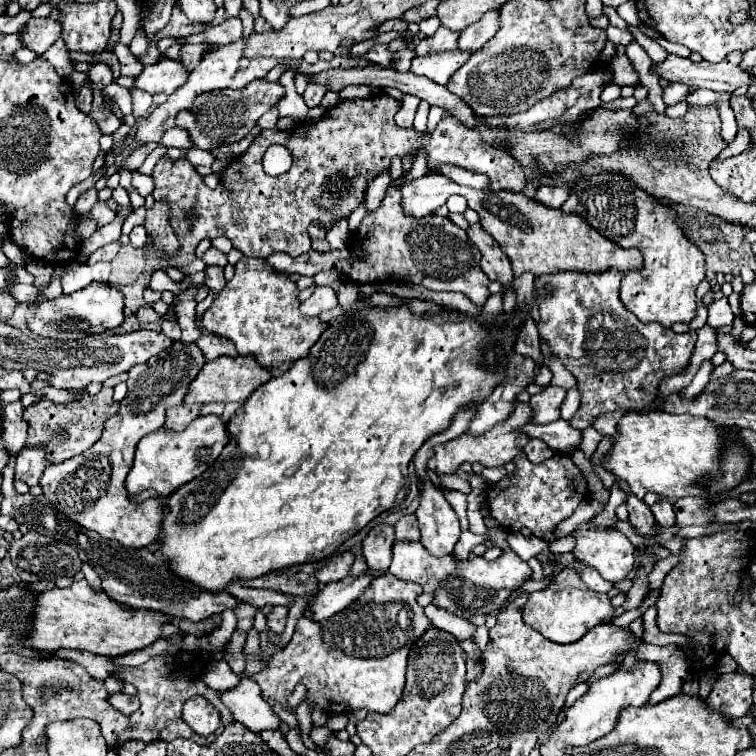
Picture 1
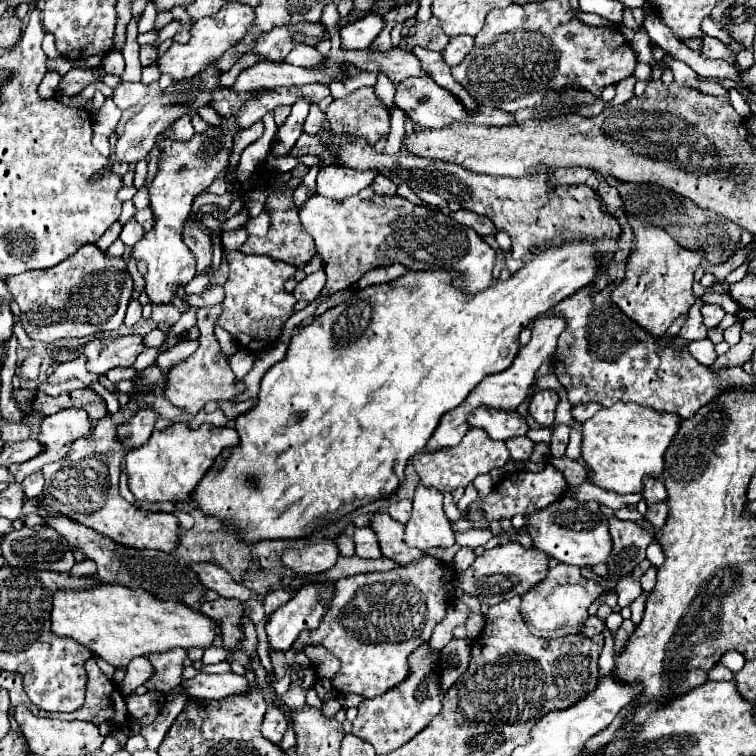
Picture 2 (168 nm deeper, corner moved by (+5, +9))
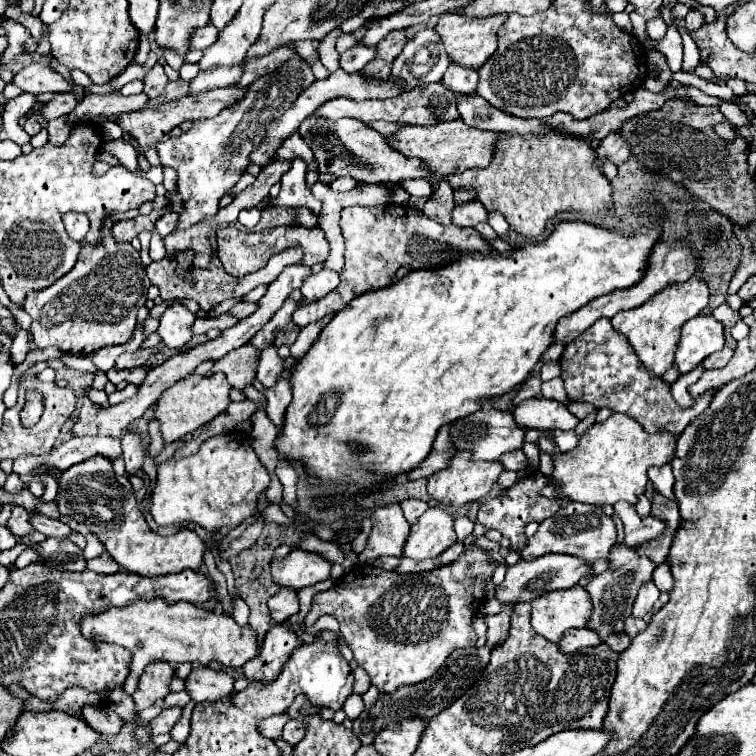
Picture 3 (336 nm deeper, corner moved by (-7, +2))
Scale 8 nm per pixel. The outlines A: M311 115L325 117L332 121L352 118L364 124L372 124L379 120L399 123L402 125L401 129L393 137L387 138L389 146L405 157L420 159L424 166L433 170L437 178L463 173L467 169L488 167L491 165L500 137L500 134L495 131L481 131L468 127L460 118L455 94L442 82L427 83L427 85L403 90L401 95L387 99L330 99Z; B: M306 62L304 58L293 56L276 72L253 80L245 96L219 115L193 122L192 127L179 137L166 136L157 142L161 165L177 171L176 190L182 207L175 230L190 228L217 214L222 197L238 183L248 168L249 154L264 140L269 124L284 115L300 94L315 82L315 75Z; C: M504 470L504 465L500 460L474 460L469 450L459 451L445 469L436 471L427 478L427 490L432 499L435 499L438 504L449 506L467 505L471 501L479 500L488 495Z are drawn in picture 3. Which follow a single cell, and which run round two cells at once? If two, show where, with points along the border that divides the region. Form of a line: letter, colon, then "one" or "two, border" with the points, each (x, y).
A: two, border (459, 118), (438, 122), (429, 127), (405, 123), (402, 125)
B: one
C: one

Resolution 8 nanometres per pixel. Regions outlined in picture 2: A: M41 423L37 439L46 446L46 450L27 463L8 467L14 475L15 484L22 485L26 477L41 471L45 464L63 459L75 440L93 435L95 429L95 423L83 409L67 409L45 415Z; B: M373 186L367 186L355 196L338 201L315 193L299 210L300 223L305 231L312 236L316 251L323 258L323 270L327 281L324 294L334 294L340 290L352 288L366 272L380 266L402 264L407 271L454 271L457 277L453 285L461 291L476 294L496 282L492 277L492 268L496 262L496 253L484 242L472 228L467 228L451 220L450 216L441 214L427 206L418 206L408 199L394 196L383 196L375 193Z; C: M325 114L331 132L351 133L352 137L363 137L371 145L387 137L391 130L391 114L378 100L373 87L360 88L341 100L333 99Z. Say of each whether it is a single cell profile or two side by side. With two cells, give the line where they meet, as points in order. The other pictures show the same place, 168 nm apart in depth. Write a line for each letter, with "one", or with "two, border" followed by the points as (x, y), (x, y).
A: one
B: one
C: one

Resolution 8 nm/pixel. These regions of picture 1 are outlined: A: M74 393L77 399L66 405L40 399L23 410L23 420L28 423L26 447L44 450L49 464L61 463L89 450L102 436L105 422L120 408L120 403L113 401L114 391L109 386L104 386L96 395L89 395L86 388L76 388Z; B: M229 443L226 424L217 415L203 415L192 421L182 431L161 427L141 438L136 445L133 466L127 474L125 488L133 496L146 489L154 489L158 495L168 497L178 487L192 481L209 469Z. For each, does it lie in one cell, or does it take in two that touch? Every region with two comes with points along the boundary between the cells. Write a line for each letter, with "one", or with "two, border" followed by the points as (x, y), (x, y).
A: one
B: one

